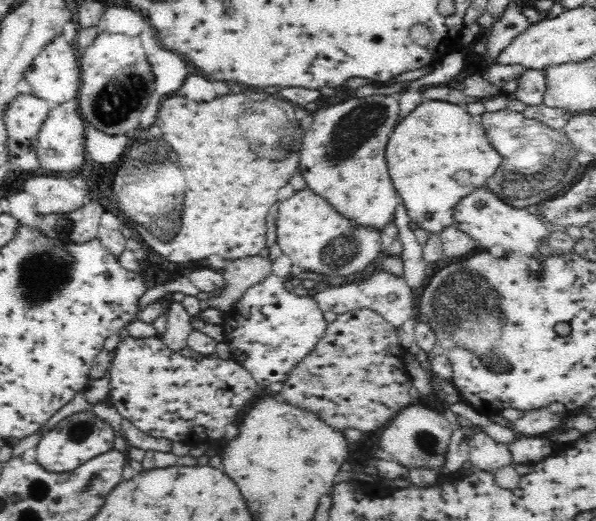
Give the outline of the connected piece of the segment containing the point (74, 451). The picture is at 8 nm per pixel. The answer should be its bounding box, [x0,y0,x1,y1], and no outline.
[29,411,118,472]

